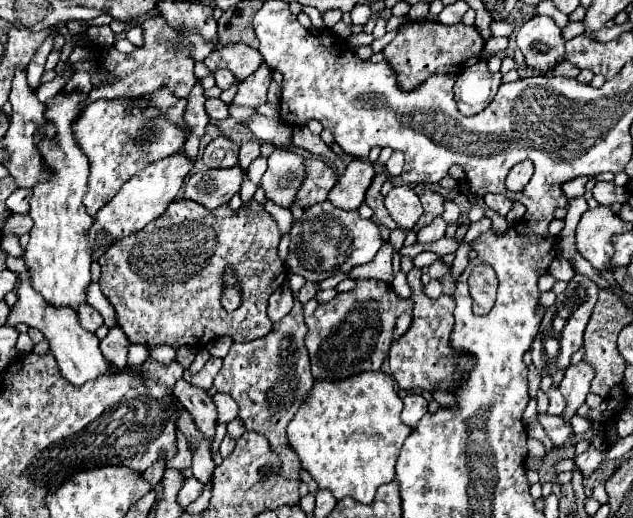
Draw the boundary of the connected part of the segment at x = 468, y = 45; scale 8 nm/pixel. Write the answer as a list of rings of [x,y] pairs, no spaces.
[[[409,23],[399,29],[397,37],[383,49],[385,59],[391,63],[393,71],[397,73],[399,87],[405,91],[415,89],[431,75],[459,75],[467,67],[481,61],[485,41],[481,39],[475,27],[467,27],[463,23],[455,25],[441,25],[441,23]]]

